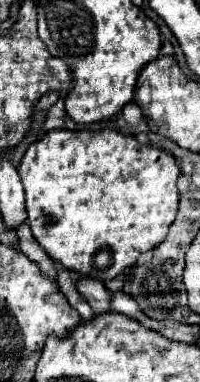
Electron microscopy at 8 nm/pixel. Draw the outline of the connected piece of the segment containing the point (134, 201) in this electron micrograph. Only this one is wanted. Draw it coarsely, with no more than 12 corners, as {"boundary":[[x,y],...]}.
{"boundary":[[54,129],[18,167],[34,239],[108,281],[178,213],[174,155]]}

